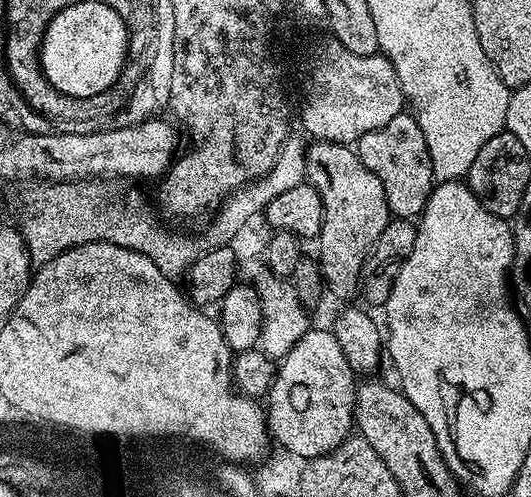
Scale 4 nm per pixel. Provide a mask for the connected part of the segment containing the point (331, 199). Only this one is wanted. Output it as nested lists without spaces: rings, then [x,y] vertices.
[[[313,141],[305,152],[305,174],[323,201],[323,225],[319,236],[319,264],[324,286],[342,301],[358,294],[361,272],[391,218],[379,177],[363,165],[352,146]]]

